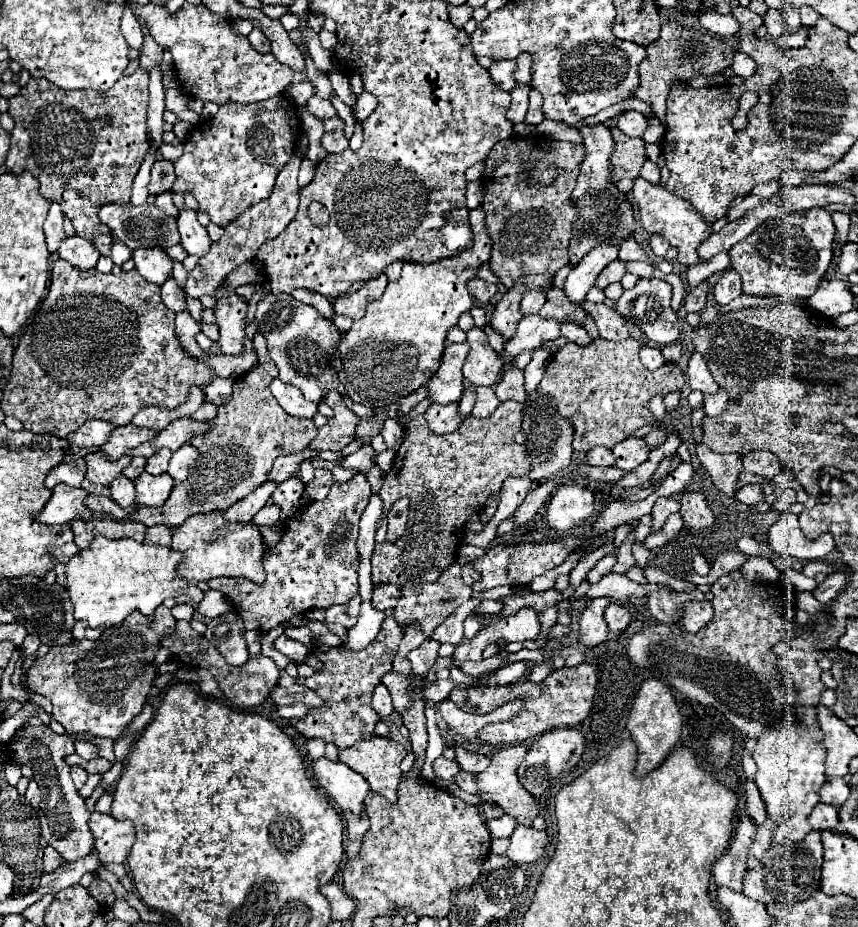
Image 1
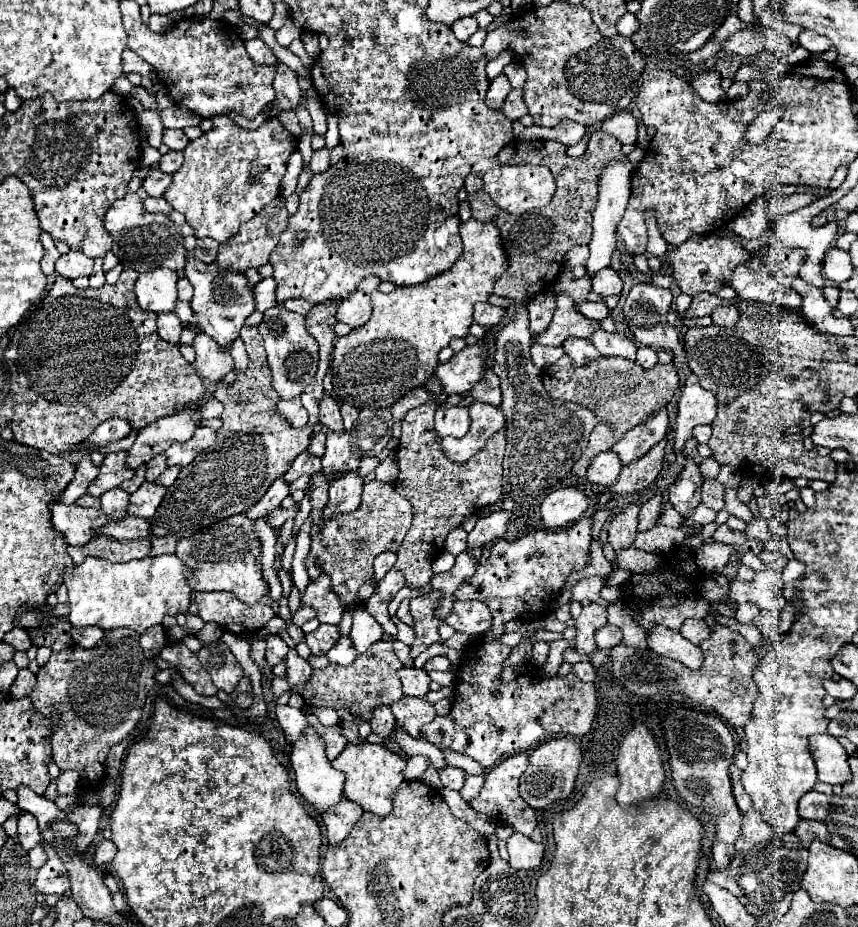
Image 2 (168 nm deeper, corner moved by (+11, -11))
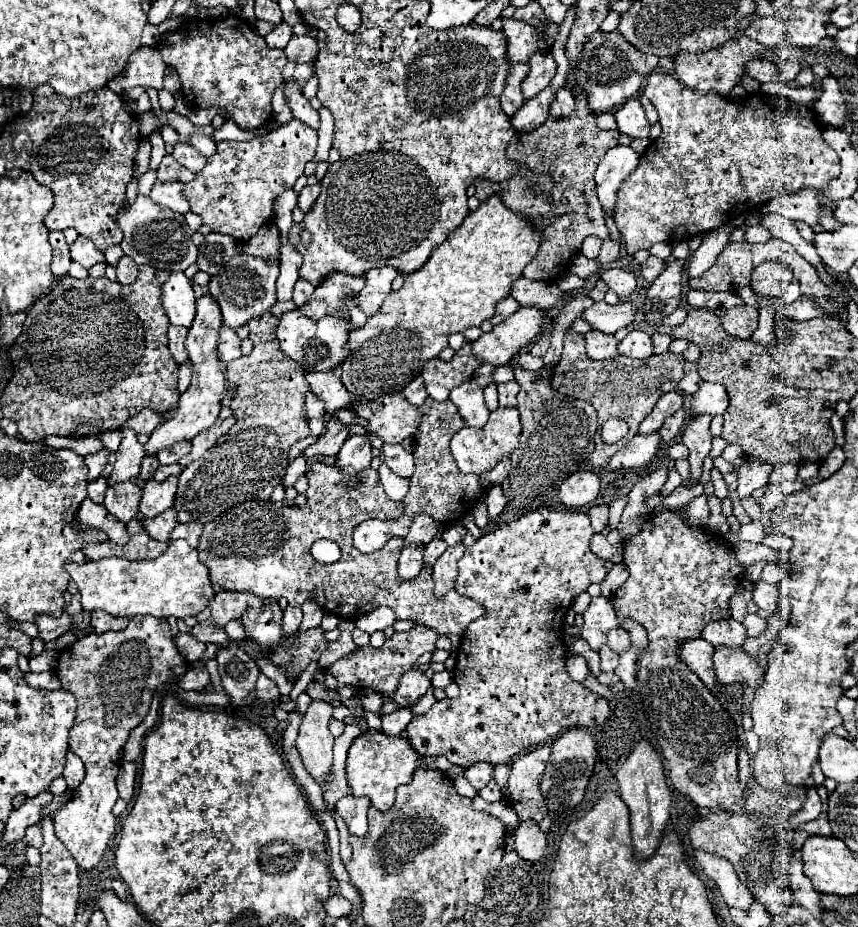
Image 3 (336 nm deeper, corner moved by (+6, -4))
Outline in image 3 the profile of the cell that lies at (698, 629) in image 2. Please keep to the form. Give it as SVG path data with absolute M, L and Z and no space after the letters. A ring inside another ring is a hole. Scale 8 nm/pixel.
M733 618L711 622L709 626L705 626L701 636L713 646L727 646L727 648L739 648L747 638L745 626L741 622L735 622Z

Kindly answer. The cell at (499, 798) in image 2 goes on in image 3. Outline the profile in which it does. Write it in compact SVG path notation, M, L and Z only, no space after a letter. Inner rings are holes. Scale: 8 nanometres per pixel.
M547 744L539 746L533 752L521 754L511 764L511 778L509 778L509 794L505 800L517 810L521 820L535 820L541 822L547 814L547 804L541 796L539 782L543 778L545 764L549 762L551 748Z

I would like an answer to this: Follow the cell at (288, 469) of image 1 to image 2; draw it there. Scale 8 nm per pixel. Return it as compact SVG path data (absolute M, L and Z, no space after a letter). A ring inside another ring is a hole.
M304 451L304 453L300 453L296 459L294 459L294 463L292 463L292 467L282 475L282 479L286 481L286 483L292 483L292 481L296 481L300 475L314 475L314 473L318 473L320 471L320 457L312 457L308 451Z

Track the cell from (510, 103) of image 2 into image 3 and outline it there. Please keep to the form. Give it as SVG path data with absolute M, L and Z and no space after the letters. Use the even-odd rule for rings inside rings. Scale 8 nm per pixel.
M539 50L531 62L531 72L529 76L523 80L523 92L525 92L525 98L533 98L537 96L545 86L549 86L549 82L553 80L555 72L557 72L557 62L553 60L551 52L547 50Z

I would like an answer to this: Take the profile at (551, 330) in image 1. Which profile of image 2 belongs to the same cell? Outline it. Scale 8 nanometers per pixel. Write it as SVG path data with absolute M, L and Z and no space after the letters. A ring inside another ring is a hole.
M562 293L556 295L557 309L548 325L548 329L540 335L532 335L532 341L538 345L562 345L562 341L566 337L584 337L588 339L592 335L592 331L600 329L598 321L590 321L586 317L582 317L580 313L574 311L572 307L572 297Z

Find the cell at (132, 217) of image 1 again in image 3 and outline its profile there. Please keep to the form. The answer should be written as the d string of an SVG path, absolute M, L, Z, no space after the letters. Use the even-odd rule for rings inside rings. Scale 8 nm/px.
M137 196L137 200L117 214L119 228L123 230L121 248L137 264L147 264L153 268L167 268L185 272L197 260L197 246L193 244L191 228L185 222L185 216L173 212L165 206L155 204L149 196Z

